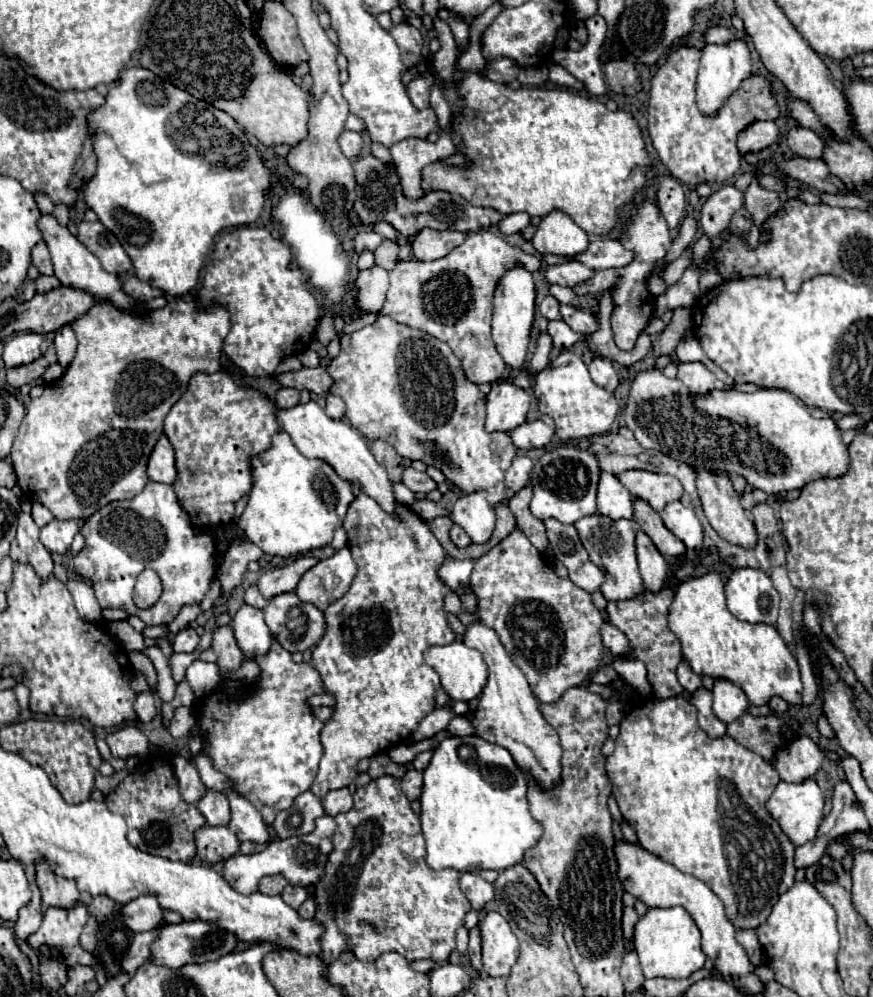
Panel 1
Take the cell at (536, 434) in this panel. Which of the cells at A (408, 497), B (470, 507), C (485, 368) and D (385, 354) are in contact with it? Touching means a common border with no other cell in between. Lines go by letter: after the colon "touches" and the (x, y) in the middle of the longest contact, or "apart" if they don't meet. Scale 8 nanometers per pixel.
A: apart
B: apart
C: apart
D: touches (512, 442)

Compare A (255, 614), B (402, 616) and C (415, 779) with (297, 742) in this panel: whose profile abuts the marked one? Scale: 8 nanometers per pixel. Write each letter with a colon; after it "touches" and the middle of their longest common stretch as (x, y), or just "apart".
A: touches (260, 654)
B: touches (320, 758)
C: apart

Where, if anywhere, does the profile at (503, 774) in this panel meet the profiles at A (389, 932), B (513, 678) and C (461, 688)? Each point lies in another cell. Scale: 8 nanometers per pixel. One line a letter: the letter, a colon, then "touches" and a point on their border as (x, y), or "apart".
A: touches (425, 852)
B: touches (507, 750)
C: apart

